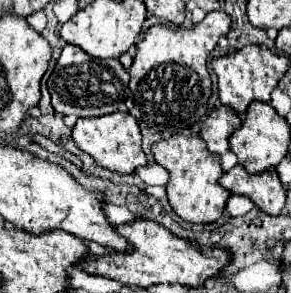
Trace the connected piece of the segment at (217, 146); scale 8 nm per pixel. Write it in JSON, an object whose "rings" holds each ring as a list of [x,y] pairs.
{"rings":[[[220,105],[218,109],[214,109],[208,119],[202,123],[202,129],[200,129],[200,137],[206,141],[208,145],[208,151],[216,153],[216,155],[222,155],[230,149],[230,133],[236,131],[240,127],[242,119],[238,117],[238,113],[230,107],[224,107]]]}

